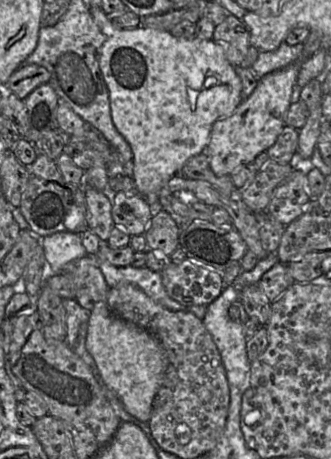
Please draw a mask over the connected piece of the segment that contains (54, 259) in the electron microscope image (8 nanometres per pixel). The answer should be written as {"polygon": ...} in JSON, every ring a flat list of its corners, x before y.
{"polygon":[[57,232,43,237,41,244,45,258,54,275,62,273,64,266,68,263,87,256,87,252,82,245,81,234]]}

